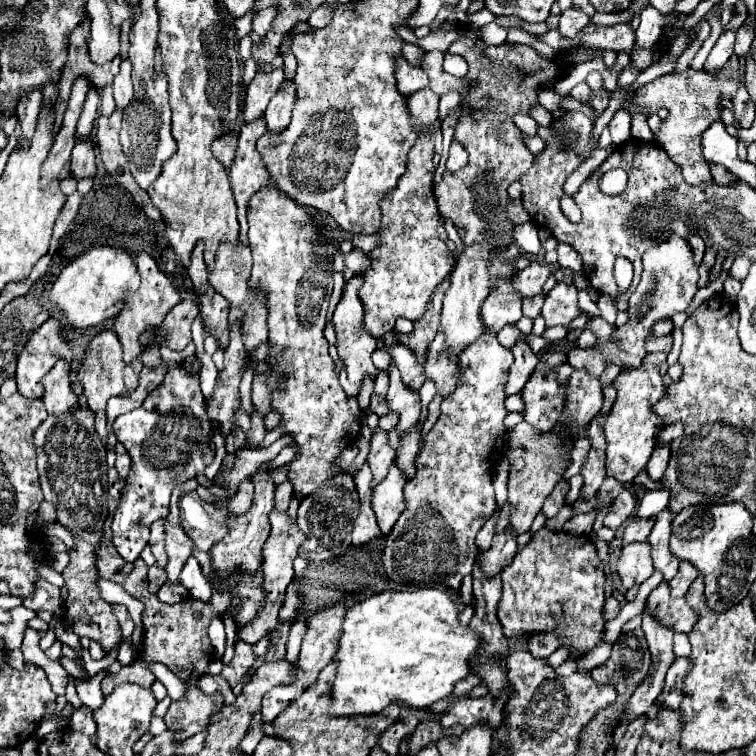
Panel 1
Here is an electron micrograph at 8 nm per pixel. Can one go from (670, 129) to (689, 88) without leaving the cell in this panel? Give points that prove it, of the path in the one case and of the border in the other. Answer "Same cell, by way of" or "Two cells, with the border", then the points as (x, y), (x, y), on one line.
Same cell, by way of (690, 112)

